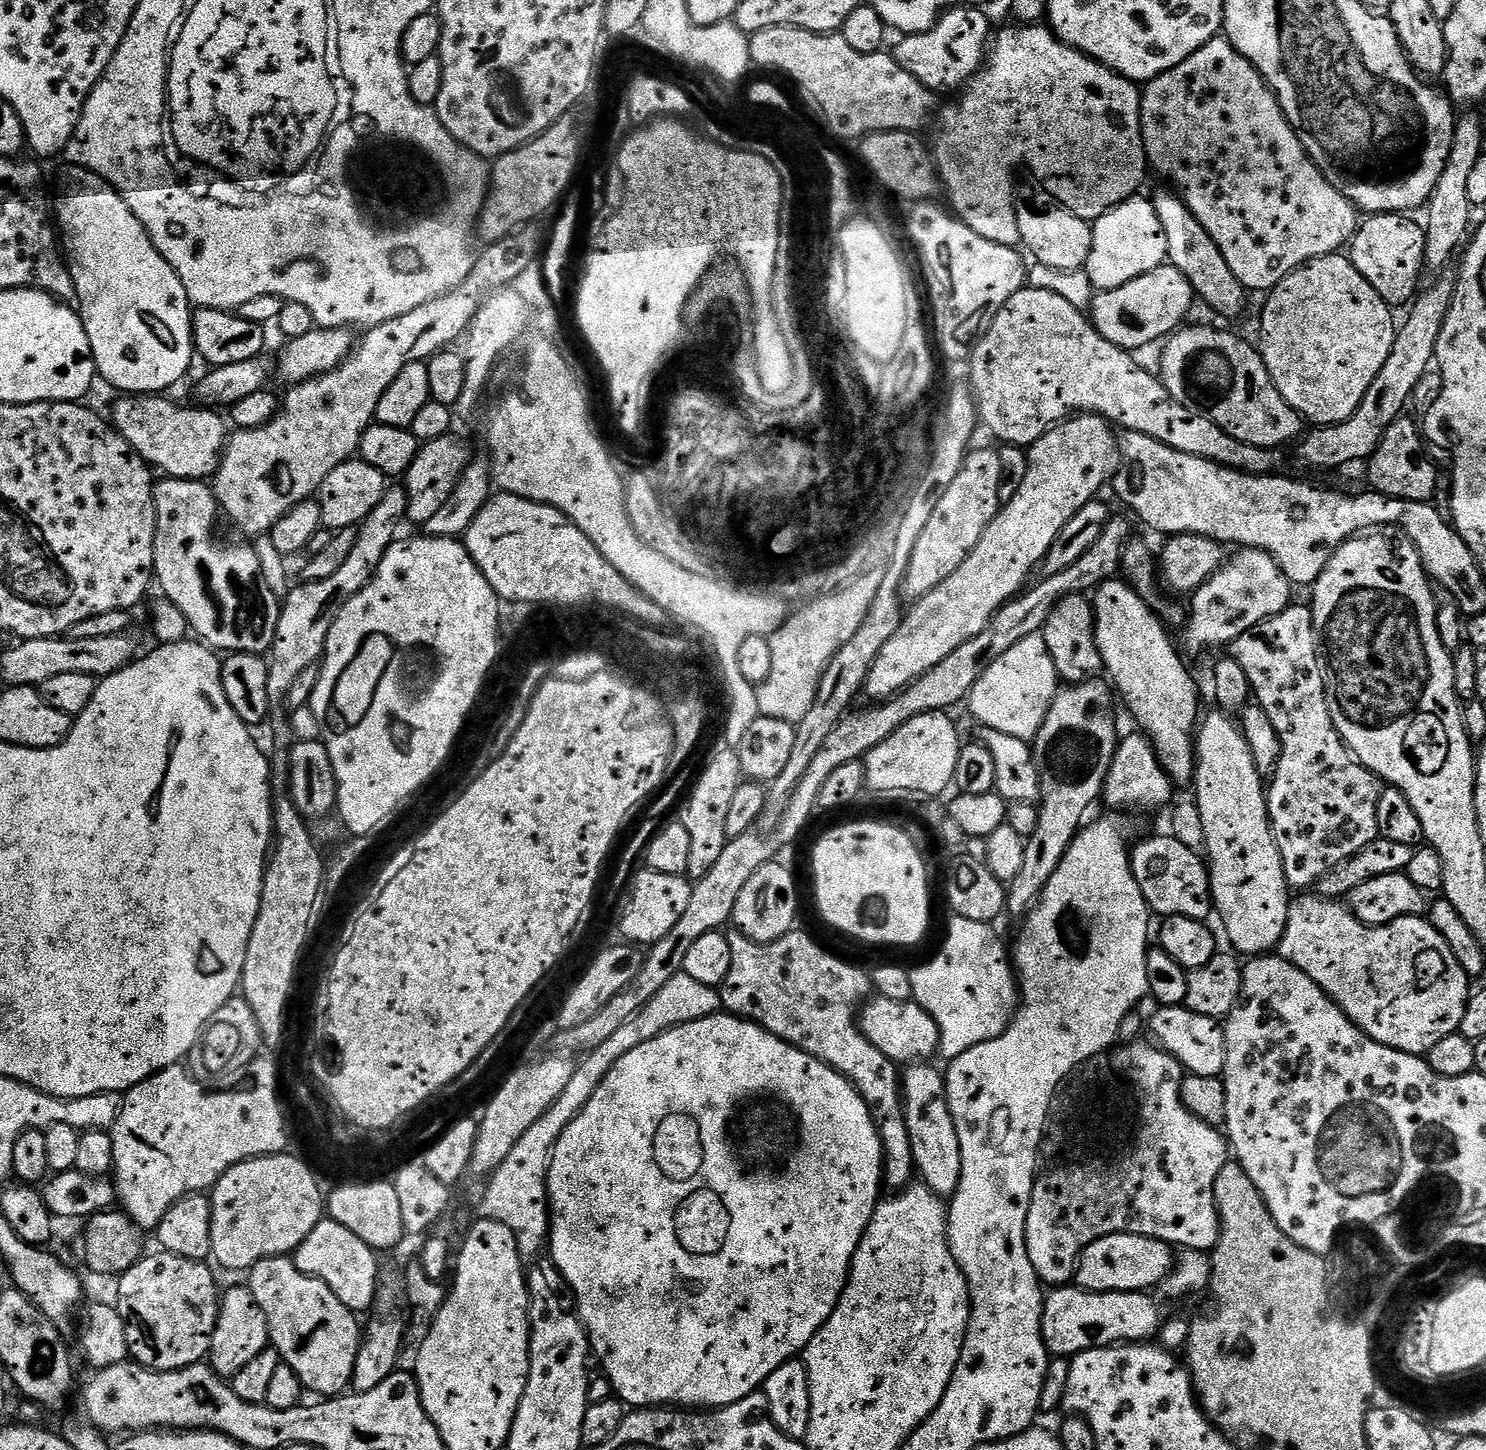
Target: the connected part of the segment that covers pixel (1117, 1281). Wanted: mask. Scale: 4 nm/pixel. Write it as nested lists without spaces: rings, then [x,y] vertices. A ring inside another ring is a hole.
[[[1114,1234],[1086,1246],[1076,1261],[1075,1283],[1085,1292],[1144,1292],[1163,1285],[1174,1267],[1174,1252],[1161,1240],[1134,1234]]]

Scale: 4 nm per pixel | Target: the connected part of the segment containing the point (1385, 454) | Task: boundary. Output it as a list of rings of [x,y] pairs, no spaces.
[[[1409,418],[1395,420],[1386,430],[1382,442],[1376,447],[1376,452],[1371,460],[1367,461],[1368,480],[1375,491],[1393,496],[1399,500],[1422,500],[1425,502],[1433,499],[1436,492],[1436,468],[1424,449],[1424,440],[1416,429],[1416,424]]]

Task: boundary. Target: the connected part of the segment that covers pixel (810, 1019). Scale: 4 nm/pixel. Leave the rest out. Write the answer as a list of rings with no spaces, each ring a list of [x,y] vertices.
[[[739,930],[729,931],[727,938],[732,961],[730,974],[726,974],[724,983],[718,988],[721,1005],[731,1015],[751,1020],[770,1034],[782,1038],[787,1044],[824,1061],[836,1072],[843,1074],[856,1087],[858,1094],[872,1111],[872,1119],[878,1122],[880,1141],[884,1147],[883,1183],[887,1187],[889,1184],[892,1190],[905,1187],[913,1179],[914,1165],[902,1107],[902,1076],[897,1065],[865,1038],[858,1023],[858,1013],[873,991],[869,973],[839,960],[834,953],[827,952],[814,937],[799,930],[787,932],[782,938],[769,944],[758,944],[743,936]]]

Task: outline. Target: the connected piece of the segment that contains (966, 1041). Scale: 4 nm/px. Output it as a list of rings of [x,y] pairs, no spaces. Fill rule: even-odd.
[[[957,915],[951,919],[942,950],[928,964],[910,970],[912,997],[934,1018],[940,1030],[939,1055],[950,1062],[966,1050],[1000,1037],[1011,1024],[1020,1004],[1016,978],[995,927]]]

